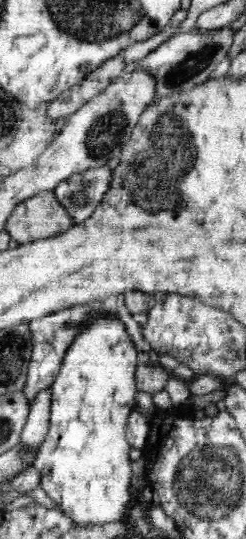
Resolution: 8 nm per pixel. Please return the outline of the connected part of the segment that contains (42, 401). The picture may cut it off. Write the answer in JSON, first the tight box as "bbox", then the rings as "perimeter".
{"bbox":[20,390,51,448],"perimeter":[[[41,390],[35,403],[30,407],[30,412],[26,420],[26,424],[21,432],[20,439],[24,444],[38,448],[43,444],[43,440],[47,438],[47,430],[49,426],[51,404],[51,391]]]}

